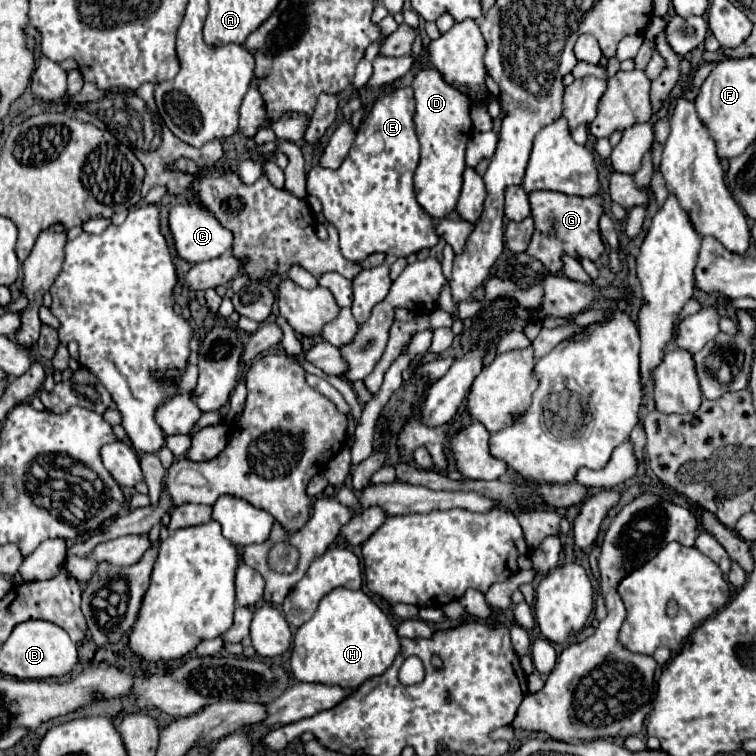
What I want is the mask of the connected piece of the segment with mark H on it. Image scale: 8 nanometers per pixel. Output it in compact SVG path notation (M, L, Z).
M334 588L320 600L314 616L296 630L290 660L300 682L358 688L366 678L388 670L398 652L396 628L382 608L362 590Z

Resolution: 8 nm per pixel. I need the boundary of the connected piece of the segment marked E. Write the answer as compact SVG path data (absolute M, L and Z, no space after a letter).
M396 88L372 106L356 132L348 158L338 170L314 166L308 172L308 194L322 202L324 218L336 226L342 256L350 262L362 262L374 252L382 252L386 256L384 264L360 270L352 280L352 314L358 324L364 324L372 308L388 294L388 288L392 286L388 276L390 266L400 256L406 258L422 248L432 248L438 244L434 220L416 202L414 192L414 170L420 162L414 114L416 100L412 88Z

